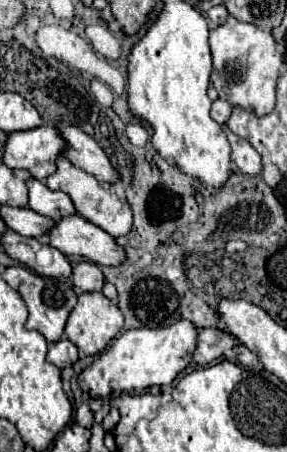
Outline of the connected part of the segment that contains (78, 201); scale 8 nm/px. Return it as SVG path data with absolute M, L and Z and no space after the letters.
M60 157L56 161L58 169L52 177L44 179L44 183L54 189L54 191L64 191L70 195L70 199L74 201L78 213L86 219L90 219L92 223L96 223L98 227L102 227L106 233L110 233L112 237L120 237L120 235L126 235L130 229L132 229L132 211L126 203L120 203L118 201L118 195L114 191L114 187L110 183L100 183L96 181L92 175L88 175L86 171L74 167L68 159Z

